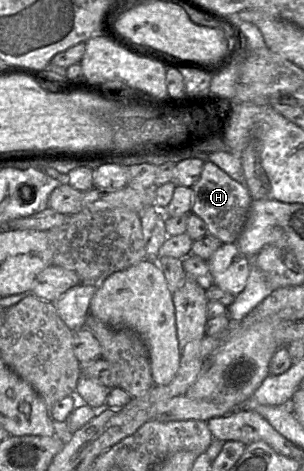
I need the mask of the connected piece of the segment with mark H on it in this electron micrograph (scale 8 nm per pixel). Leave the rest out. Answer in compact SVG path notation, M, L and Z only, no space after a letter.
M211 161L204 163L199 180L191 188L194 194L191 211L205 222L208 234L223 244L235 243L245 226L252 203L248 188Z

